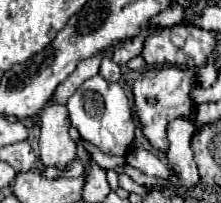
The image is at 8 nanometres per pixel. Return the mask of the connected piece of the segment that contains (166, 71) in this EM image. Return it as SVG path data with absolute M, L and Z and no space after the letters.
M165 65L165 67L151 67L133 83L133 95L135 95L135 113L139 117L143 135L147 141L167 155L169 141L167 141L167 125L179 117L193 119L197 105L191 99L191 91L197 87L195 73L187 67L179 65Z

